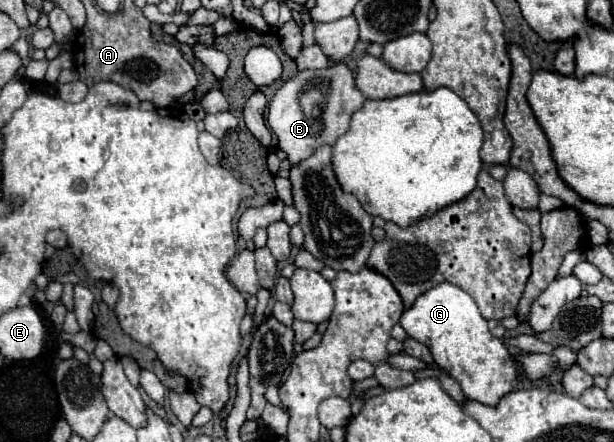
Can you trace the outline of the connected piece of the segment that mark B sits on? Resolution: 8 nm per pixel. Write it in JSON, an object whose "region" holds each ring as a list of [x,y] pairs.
{"region":[[[333,63],[327,69],[301,71],[285,81],[267,107],[267,125],[279,139],[291,165],[299,165],[323,143],[333,145],[347,129],[351,115],[363,105],[365,97],[355,87],[353,73],[345,63]]]}

